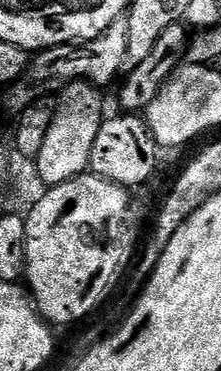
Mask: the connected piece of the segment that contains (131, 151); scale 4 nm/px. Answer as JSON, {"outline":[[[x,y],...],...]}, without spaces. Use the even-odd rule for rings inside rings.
{"outline":[[[134,112],[119,113],[119,118],[107,117],[100,132],[96,132],[96,141],[92,143],[89,173],[100,176],[112,184],[127,188],[142,186],[158,170],[160,147],[145,117]]]}

